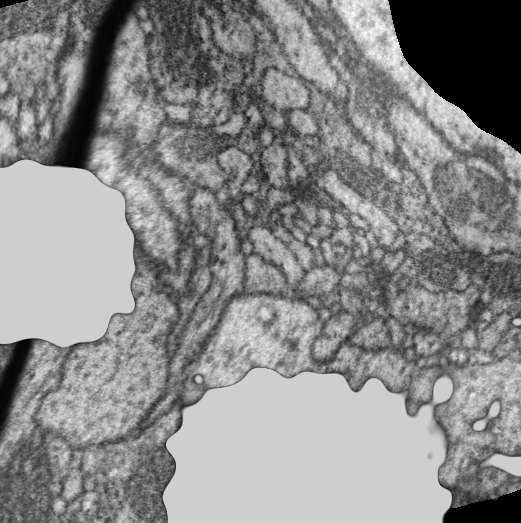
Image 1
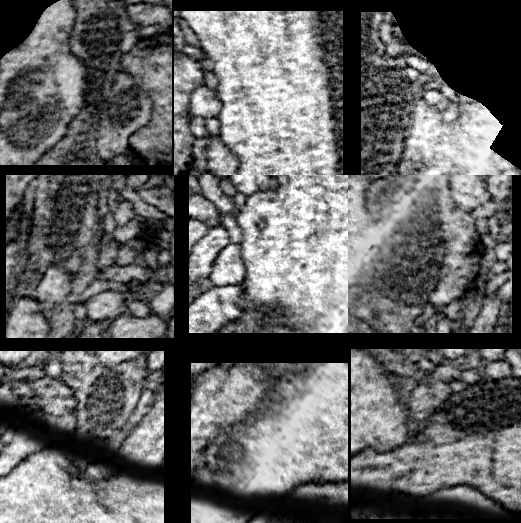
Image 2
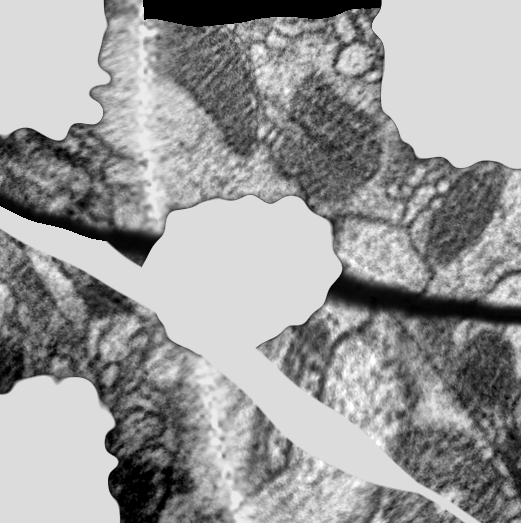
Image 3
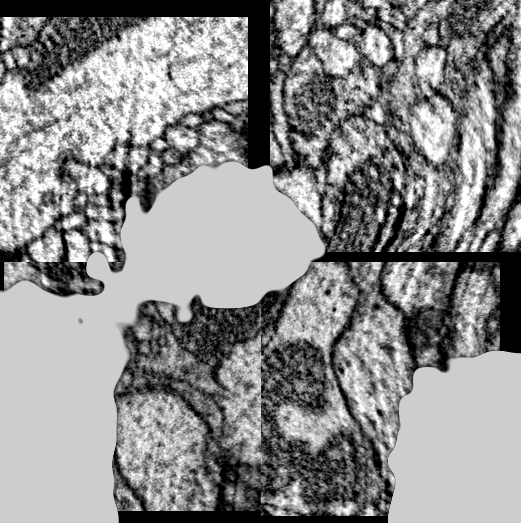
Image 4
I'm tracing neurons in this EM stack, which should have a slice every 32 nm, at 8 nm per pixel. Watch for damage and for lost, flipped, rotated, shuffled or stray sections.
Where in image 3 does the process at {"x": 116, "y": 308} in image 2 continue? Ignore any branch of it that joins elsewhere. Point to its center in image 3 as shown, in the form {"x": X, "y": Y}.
{"x": 114, "y": 346}

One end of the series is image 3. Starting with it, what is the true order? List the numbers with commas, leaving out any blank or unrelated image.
3, 1, 4, 2

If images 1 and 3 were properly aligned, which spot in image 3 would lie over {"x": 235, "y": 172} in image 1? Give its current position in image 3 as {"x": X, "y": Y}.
{"x": 172, "y": 351}

